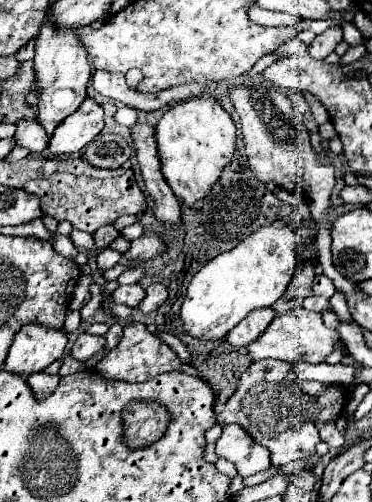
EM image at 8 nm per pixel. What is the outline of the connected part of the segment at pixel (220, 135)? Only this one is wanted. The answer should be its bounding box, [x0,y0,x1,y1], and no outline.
[156,97,236,207]

